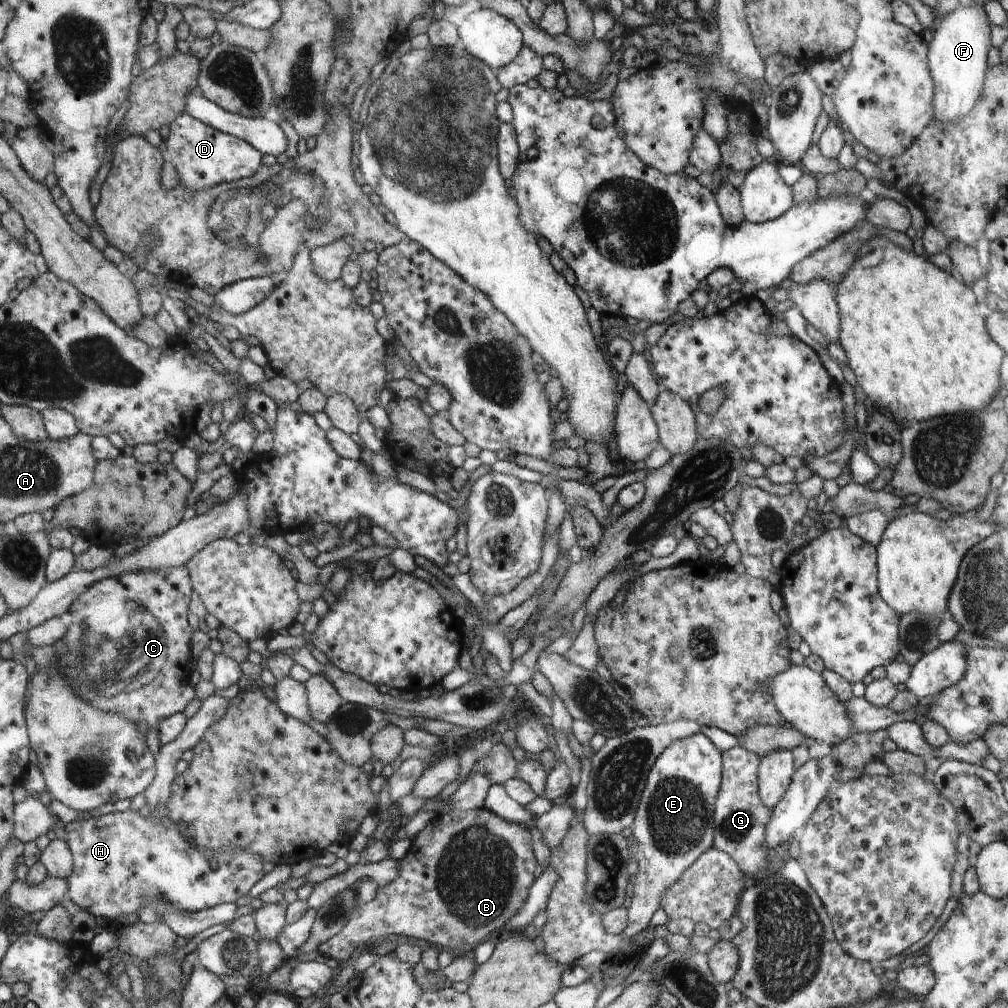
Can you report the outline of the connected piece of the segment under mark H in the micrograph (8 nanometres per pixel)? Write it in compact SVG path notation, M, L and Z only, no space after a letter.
M128 809L124 812L115 811L107 815L88 820L72 821L65 826L69 837L70 848L75 858L75 871L69 878L70 898L80 908L95 914L108 923L117 921L135 921L138 912L150 902L164 900L174 908L182 908L188 912L202 912L224 903L235 903L248 894L250 889L264 876L262 856L248 854L246 850L231 852L214 852L218 866L212 868L212 862L206 858L206 850L192 846L182 834L176 822L166 816L164 820L156 820L151 814L142 816L140 811Z

